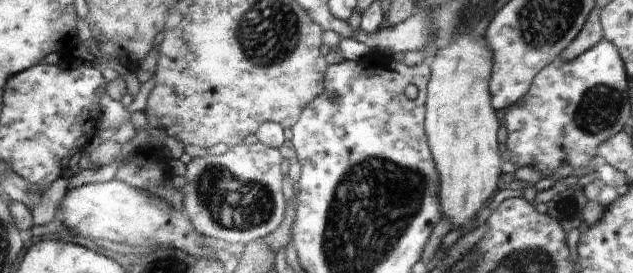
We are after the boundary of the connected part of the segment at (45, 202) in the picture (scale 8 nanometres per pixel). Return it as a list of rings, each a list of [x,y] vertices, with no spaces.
[[[67,168],[64,174],[55,179],[39,199],[39,205],[31,210],[33,225],[47,225],[59,217],[59,207],[65,192],[68,190],[69,179],[73,176],[73,171]]]

